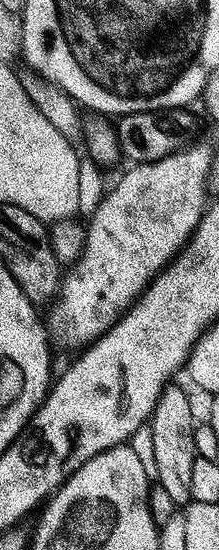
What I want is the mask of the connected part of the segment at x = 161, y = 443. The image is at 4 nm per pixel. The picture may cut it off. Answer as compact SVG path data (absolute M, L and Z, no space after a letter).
M166 385L163 389L163 393L153 410L153 415L147 424L147 432L149 431L149 443L153 446L151 467L155 472L156 486L164 489L171 496L171 501L175 501L178 505L184 505L194 502L191 493L191 472L194 470L194 464L198 457L195 443L195 420L193 421L193 407L189 404L188 393L181 387L173 386Z

